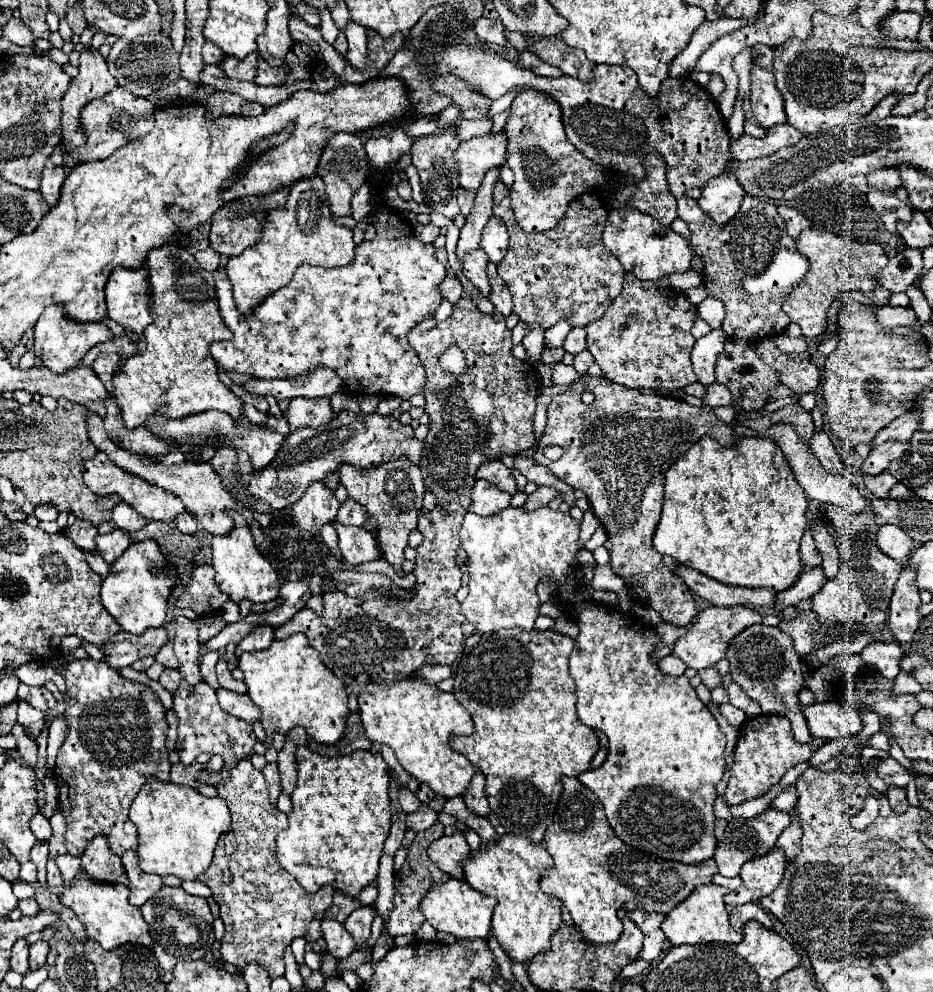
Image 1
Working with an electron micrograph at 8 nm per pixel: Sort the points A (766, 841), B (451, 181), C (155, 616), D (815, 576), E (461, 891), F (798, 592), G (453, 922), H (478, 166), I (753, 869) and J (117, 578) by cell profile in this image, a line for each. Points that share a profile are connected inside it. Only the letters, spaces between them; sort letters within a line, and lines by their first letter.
A
B
C J
D F
E G
H
I

